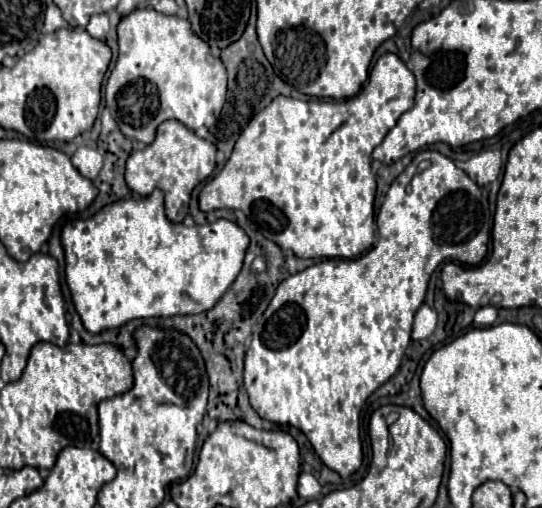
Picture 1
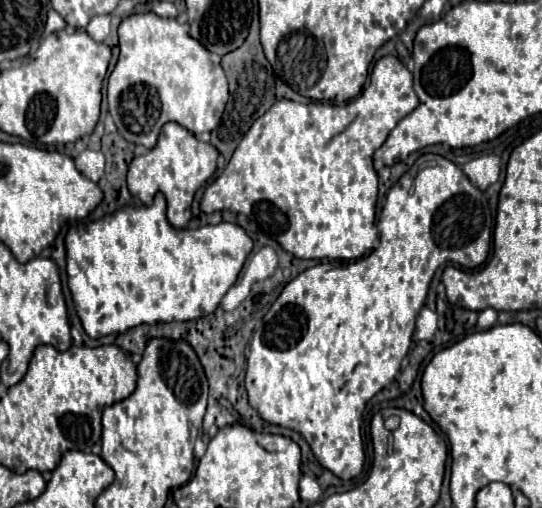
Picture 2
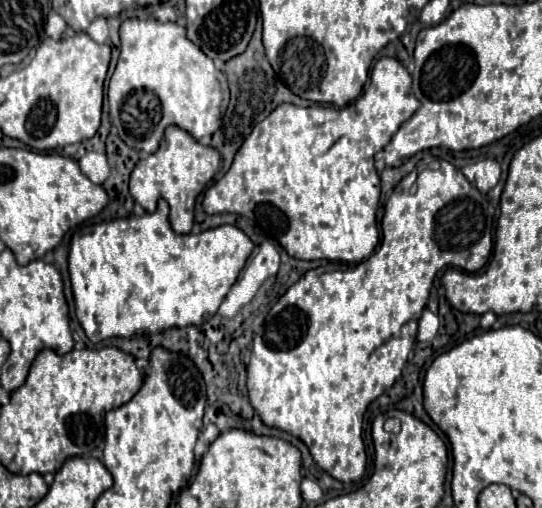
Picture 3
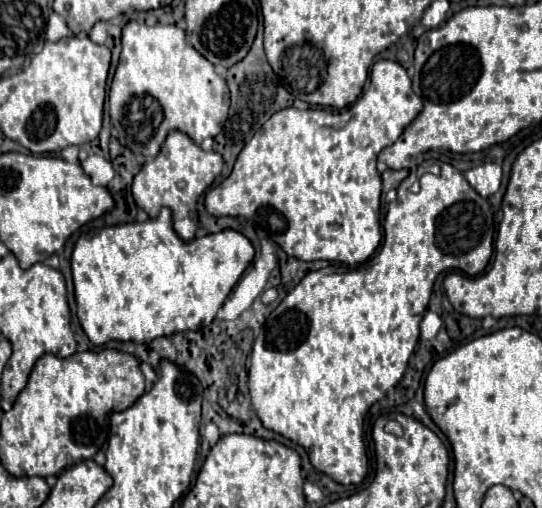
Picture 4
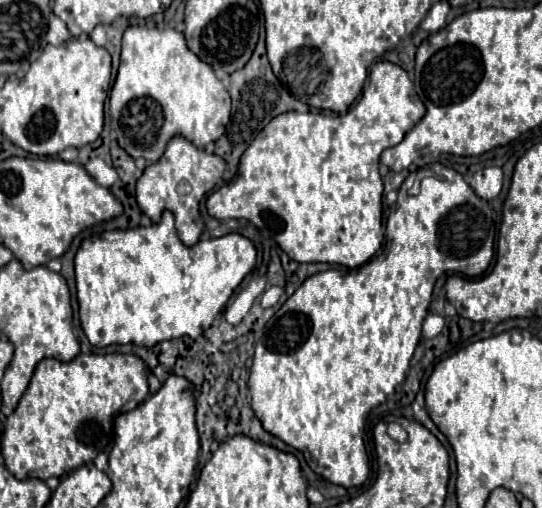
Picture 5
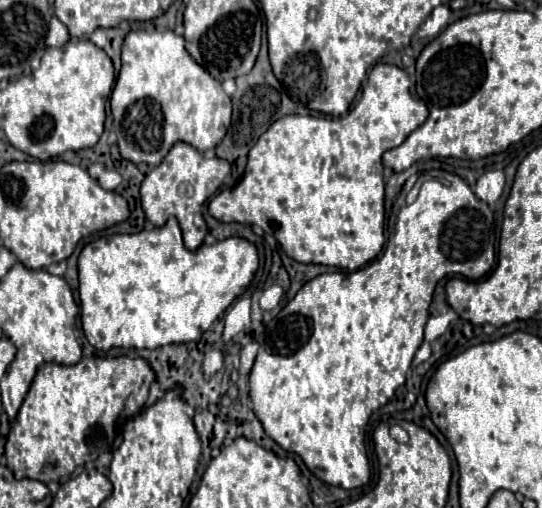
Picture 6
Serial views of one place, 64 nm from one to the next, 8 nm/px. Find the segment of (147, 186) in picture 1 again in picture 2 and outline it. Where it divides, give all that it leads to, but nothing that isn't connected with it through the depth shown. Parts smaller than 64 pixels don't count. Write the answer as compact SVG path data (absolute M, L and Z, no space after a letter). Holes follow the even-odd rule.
M176 122L164 124L160 130L158 142L152 150L148 150L142 156L134 156L130 168L128 168L128 190L140 198L140 202L150 204L156 192L162 192L168 202L168 222L174 228L186 228L190 214L190 204L194 198L194 192L206 184L208 178L216 172L216 158L218 152L212 144L200 142L192 132L188 132L184 126Z

